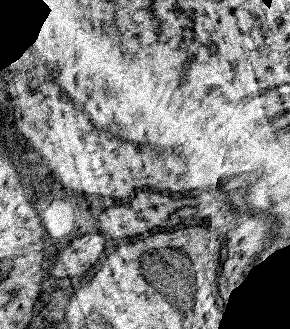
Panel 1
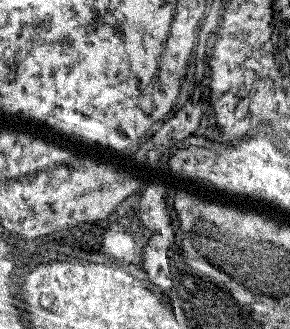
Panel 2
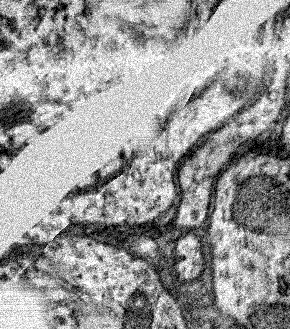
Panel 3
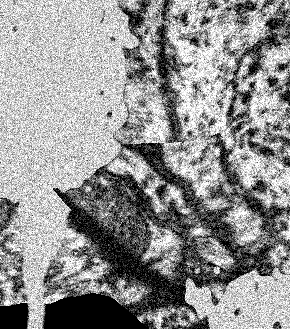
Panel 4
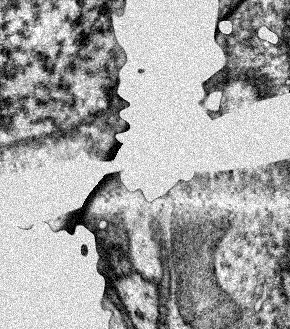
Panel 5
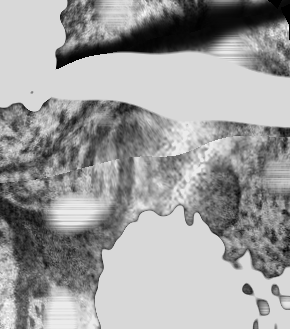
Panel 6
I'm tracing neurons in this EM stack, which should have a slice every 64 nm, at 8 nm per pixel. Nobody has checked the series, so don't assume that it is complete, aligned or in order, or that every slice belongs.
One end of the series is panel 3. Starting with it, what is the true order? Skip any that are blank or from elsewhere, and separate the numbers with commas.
3, 1, 2, 4, 6, 5

